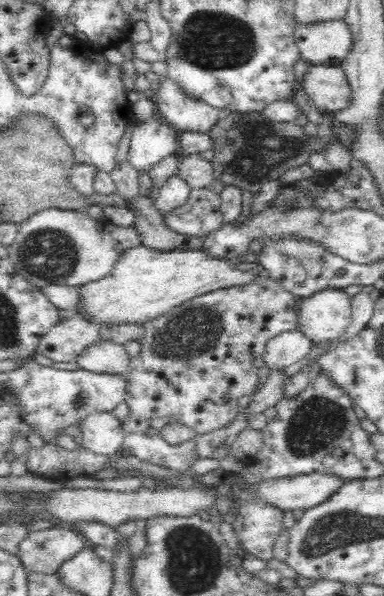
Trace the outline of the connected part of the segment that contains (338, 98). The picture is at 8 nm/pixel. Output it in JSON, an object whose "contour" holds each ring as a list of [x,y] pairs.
{"contour":[[[312,65],[303,87],[325,114],[347,109],[354,94],[341,66]]]}

